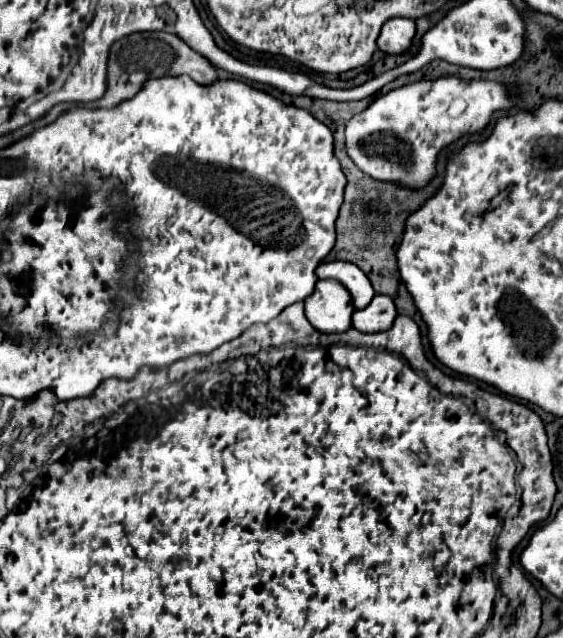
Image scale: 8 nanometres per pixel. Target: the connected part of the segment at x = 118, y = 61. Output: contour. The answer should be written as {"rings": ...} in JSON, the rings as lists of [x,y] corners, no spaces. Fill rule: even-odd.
{"rings":[[[168,32],[130,34],[112,46],[110,60],[108,60],[108,90],[106,90],[104,98],[98,102],[92,102],[92,104],[84,104],[84,106],[114,108],[120,102],[134,98],[140,92],[140,88],[144,86],[144,82],[148,82],[150,78],[182,76],[182,74],[188,74],[192,80],[196,80],[198,84],[204,84],[204,86],[210,86],[218,80],[216,68],[202,54],[198,54],[184,40],[180,40],[176,34],[168,34]]]}

